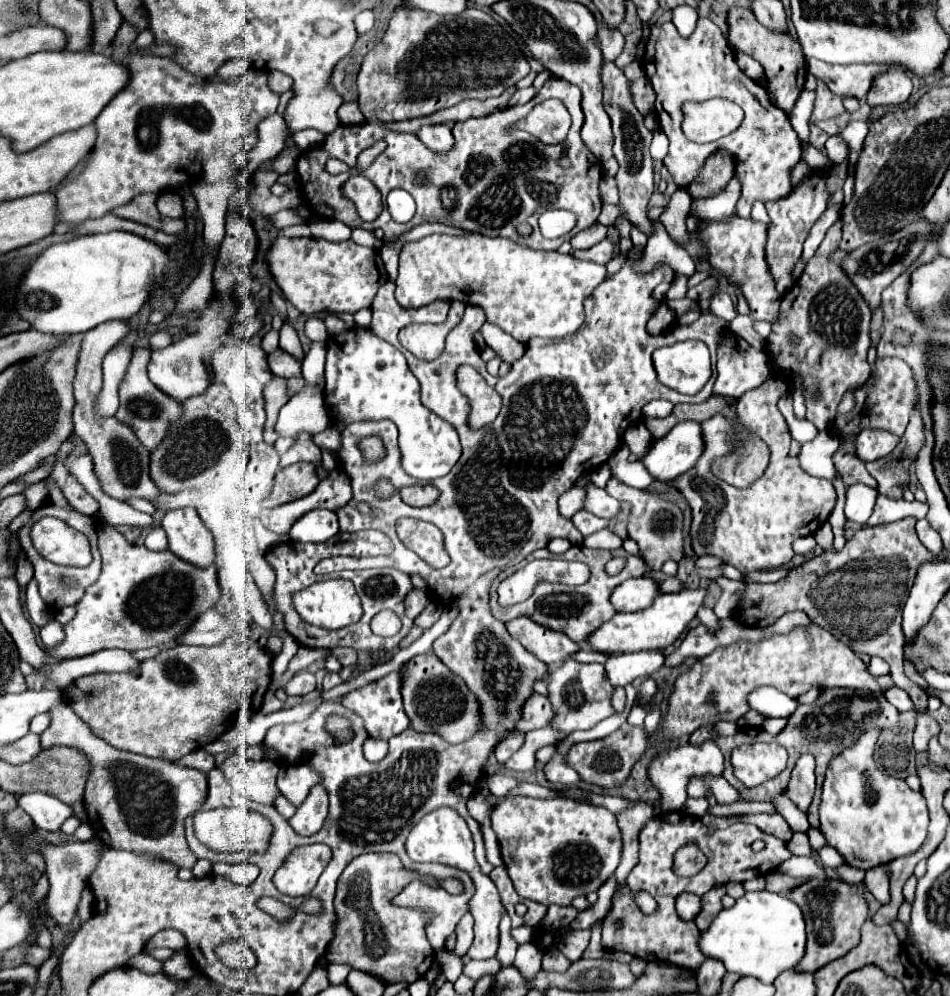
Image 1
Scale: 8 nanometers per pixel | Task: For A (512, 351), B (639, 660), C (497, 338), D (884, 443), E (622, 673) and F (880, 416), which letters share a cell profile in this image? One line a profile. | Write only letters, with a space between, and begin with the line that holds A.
A C
B E
D
F

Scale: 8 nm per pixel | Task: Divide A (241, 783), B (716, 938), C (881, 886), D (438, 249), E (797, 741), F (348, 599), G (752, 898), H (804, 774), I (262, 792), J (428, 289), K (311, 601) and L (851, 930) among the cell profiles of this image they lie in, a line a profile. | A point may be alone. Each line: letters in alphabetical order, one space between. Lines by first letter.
A I
B G
C
D J
E
F K
H
L

